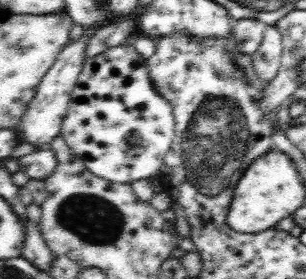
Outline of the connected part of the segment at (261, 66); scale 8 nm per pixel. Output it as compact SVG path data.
M275 24L266 25L263 41L258 50L251 54L252 68L262 82L276 78L283 53L282 35Z

